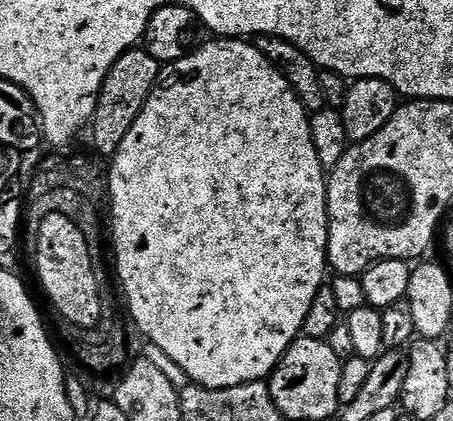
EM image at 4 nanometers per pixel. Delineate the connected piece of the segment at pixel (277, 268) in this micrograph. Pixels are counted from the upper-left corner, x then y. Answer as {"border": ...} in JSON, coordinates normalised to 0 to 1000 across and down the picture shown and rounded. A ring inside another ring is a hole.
{"border":[[[483,90],[450,97],[428,124],[408,131],[400,143],[366,150],[351,169],[351,185],[342,192],[338,219],[329,238],[320,238],[320,257],[294,285],[294,304],[285,304],[285,323],[267,333],[267,352],[249,371],[254,385],[245,394],[245,527],[241,518],[241,546],[254,553],[249,565],[249,622],[263,639],[263,660],[272,667],[272,689],[280,696],[280,727],[289,734],[289,755],[307,772],[307,784],[380,860],[386,869],[397,869],[415,888],[419,905],[433,917],[450,917],[464,926],[486,926],[488,922],[523,922],[532,912],[552,907],[578,907],[596,900],[598,886],[607,881],[607,869],[625,853],[629,836],[649,817],[653,803],[662,800],[673,770],[673,751],[682,741],[682,722],[691,722],[691,703],[700,703],[704,686],[717,677],[720,651],[726,651],[722,627],[722,423],[709,380],[700,380],[700,352],[691,352],[691,323],[687,321],[687,285],[678,261],[664,247],[664,238],[651,226],[651,214],[629,190],[629,181],[614,166],[600,147],[585,135],[565,109],[552,97],[525,90]]]}

